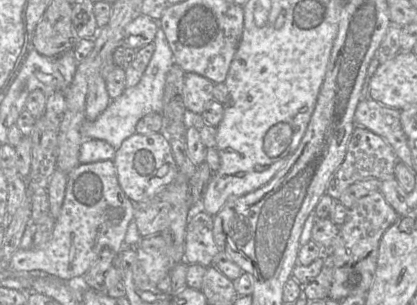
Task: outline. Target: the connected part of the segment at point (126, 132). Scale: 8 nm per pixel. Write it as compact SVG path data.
M160 27L153 43L155 46L154 53L139 83L134 87L125 89L121 96L112 99L108 107L96 120L89 121L86 119L80 128L83 138L106 141L117 150L124 140L137 133L136 125L142 117L152 112L162 114L166 76L175 64L175 57Z

